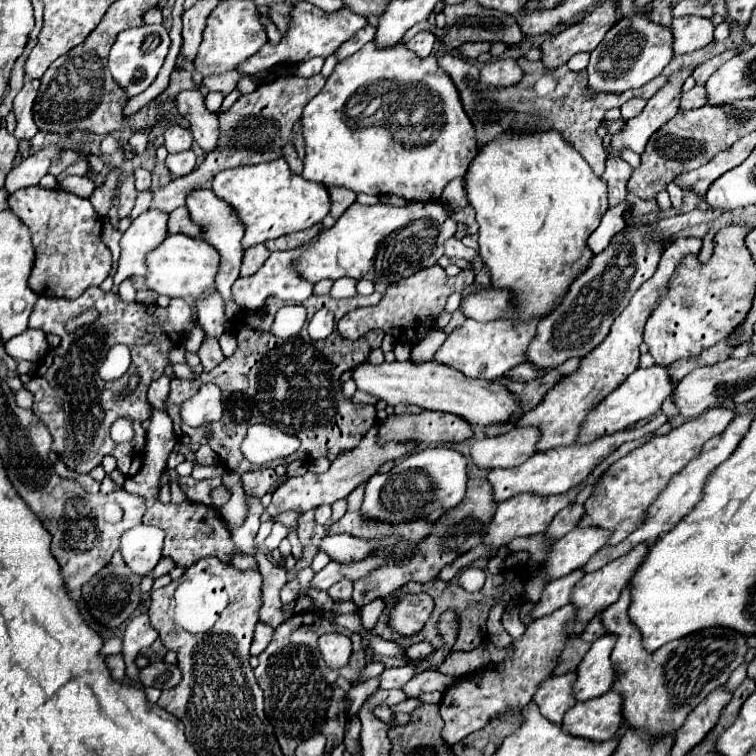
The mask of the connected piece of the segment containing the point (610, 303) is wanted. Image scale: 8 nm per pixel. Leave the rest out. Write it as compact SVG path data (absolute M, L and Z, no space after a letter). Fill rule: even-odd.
M625 227L625 237L613 237L609 247L593 257L585 275L577 277L561 303L539 321L537 335L529 345L529 361L535 367L557 367L569 357L585 357L593 351L609 333L615 317L629 305L633 293L643 281L647 281L657 269L661 251L653 247L655 239L643 239L647 227Z

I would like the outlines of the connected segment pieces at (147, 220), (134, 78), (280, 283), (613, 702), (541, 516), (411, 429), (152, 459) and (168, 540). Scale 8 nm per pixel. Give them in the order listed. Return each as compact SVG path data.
M149 209L131 223L131 227L121 237L121 259L117 273L113 275L115 285L119 285L127 277L147 273L145 257L167 239L167 221L169 213Z
M141 25L141 27L133 27L127 29L123 33L119 33L117 41L111 47L109 53L109 71L113 75L113 79L117 79L117 83L121 83L121 87L125 87L129 97L135 97L139 93L143 93L157 77L165 55L169 51L169 31L163 25Z
M307 245L295 247L291 251L273 251L269 255L269 259L265 261L265 265L255 275L239 277L239 281L233 283L233 299L245 310L261 309L269 297L277 297L287 303L303 303L313 291L313 283L303 279L301 273L297 271L297 265L295 265L305 249L307 249Z
M607 691L601 697L577 703L573 711L565 713L563 725L577 737L589 737L597 741L613 739L625 725L621 715L621 693Z
M581 485L569 489L567 493L559 493L559 495L537 495L537 493L523 493L523 495L515 495L503 503L499 503L493 523L489 525L489 531L485 535L485 543L491 545L493 549L499 549L503 545L507 545L511 539L515 537L527 537L527 535L535 535L535 533L543 533L551 519L565 507L575 503L575 497L579 495Z
M423 411L419 415L389 415L381 427L379 427L379 439L385 441L421 441L421 443L451 443L451 441L465 441L471 437L463 437L465 433L471 433L471 425L453 413L443 411Z
M153 411L151 425L147 429L147 445L145 445L145 463L141 471L129 479L125 479L125 491L145 499L159 501L159 479L167 467L167 457L173 451L177 439L173 433L173 423L167 413Z
M153 503L147 507L145 511L145 525L157 525L165 531L165 547L163 547L163 555L171 557L177 565L189 567L193 565L197 559L201 557L217 557L225 563L231 561L233 553L239 553L237 547L233 547L231 539L229 539L229 531L225 531L225 523L221 519L221 515L205 505L199 503Z

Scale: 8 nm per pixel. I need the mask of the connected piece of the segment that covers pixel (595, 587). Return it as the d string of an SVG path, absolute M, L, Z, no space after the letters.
M653 541L633 547L629 555L623 555L607 563L605 567L587 573L577 583L577 589L573 589L571 603L577 603L577 607L581 607L581 615L585 615L585 623L619 599L619 593L629 583L629 577L633 577L635 571L647 559L651 545Z

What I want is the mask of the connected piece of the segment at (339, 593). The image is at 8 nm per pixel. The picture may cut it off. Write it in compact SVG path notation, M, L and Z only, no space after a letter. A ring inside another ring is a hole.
M343 579L343 581L337 581L329 591L333 601L349 601L351 595L353 595L353 583L349 579Z

